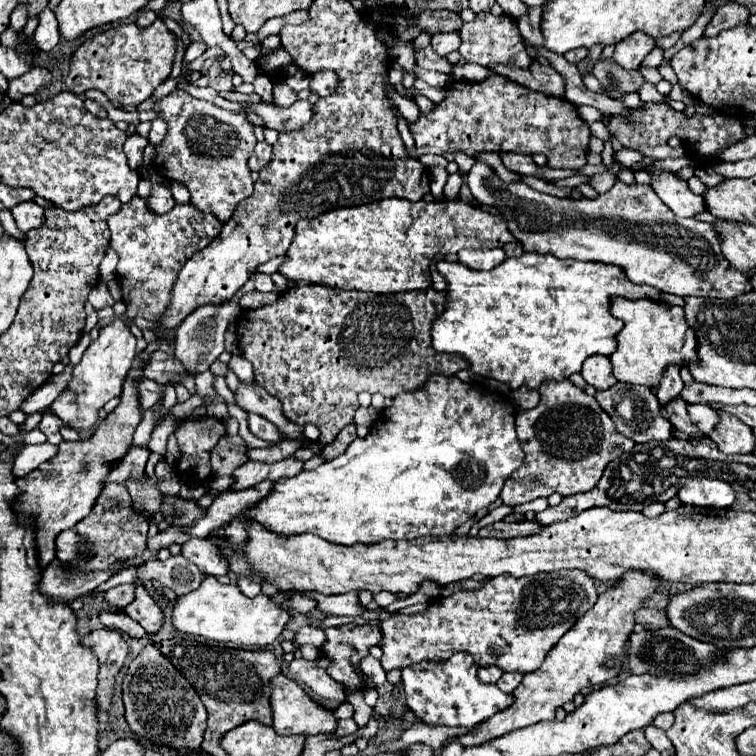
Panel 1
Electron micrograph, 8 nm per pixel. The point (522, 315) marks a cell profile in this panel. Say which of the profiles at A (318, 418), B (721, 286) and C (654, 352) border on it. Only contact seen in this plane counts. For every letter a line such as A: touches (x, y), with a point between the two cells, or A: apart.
A: touches (432, 340)
B: touches (599, 262)
C: touches (621, 319)

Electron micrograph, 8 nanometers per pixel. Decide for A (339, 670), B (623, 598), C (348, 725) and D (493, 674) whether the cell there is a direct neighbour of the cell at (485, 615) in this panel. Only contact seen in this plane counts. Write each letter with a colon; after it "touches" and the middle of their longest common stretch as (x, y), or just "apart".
A: touches (381, 634)
B: touches (561, 637)
C: apart
D: touches (493, 666)

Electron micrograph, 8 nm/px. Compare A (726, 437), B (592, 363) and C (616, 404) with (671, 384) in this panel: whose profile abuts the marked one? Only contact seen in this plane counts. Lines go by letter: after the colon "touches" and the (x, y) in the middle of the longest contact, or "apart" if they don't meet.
A: apart
B: apart
C: touches (657, 398)

